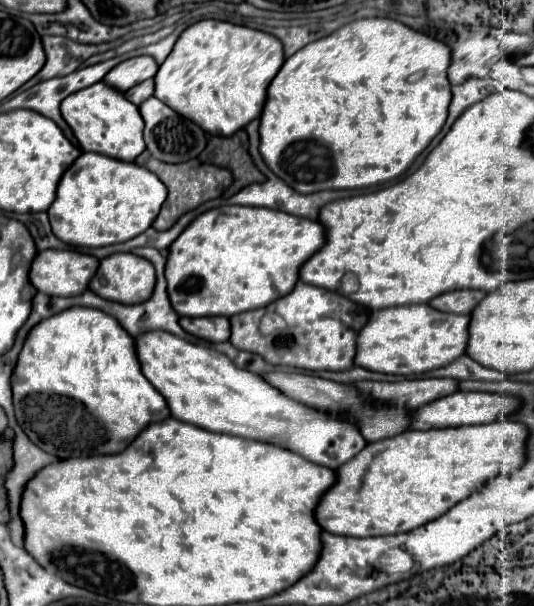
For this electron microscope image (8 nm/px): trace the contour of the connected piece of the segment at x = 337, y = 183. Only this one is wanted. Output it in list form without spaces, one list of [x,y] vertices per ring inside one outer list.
[[[364,18],[354,20],[336,32],[332,32],[326,38],[320,38],[316,42],[310,42],[310,46],[304,46],[298,50],[298,54],[290,56],[276,78],[268,86],[268,98],[260,116],[260,154],[266,162],[266,166],[282,178],[288,186],[292,186],[300,194],[314,194],[322,190],[352,190],[352,188],[368,188],[378,186],[384,182],[390,182],[398,176],[402,176],[410,164],[416,160],[416,156],[432,142],[432,138],[442,130],[446,118],[448,118],[448,106],[452,100],[450,94],[450,82],[446,78],[446,70],[450,66],[450,48],[422,32],[416,32],[402,22],[390,20],[390,18]]]

